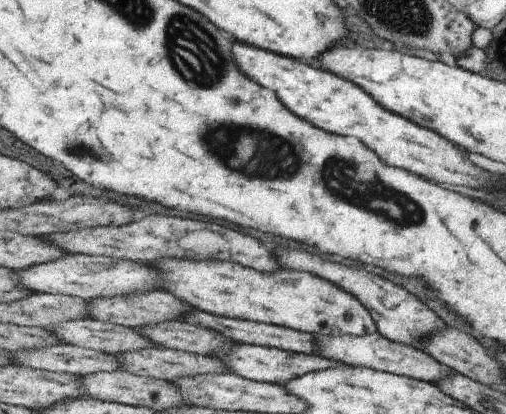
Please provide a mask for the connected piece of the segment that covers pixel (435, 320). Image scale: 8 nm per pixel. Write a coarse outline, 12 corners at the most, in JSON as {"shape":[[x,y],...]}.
{"shape":[[276,248],[367,306],[388,340],[420,348],[446,328],[404,286],[310,250]]}

